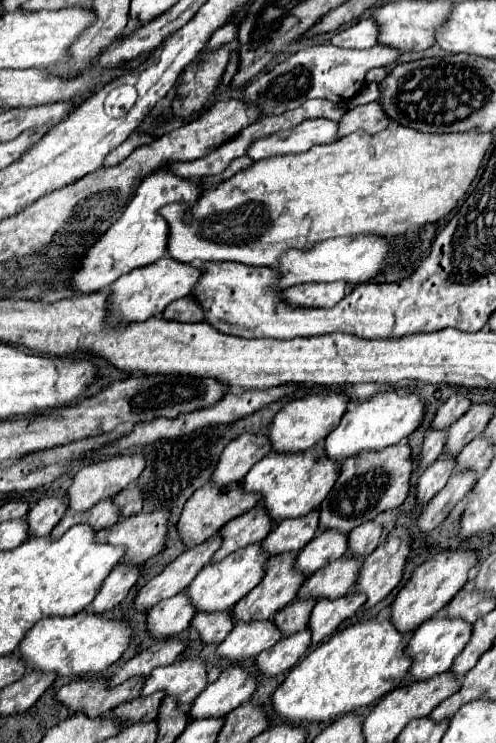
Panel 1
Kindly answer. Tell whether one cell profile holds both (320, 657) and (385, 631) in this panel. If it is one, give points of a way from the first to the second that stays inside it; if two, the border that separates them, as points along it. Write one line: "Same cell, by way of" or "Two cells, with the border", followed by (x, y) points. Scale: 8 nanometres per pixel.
Same cell, by way of (323, 653), (356, 634)

